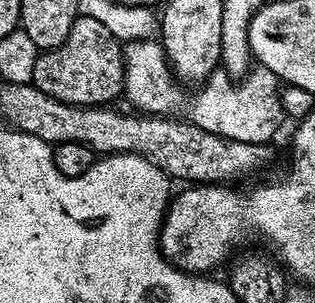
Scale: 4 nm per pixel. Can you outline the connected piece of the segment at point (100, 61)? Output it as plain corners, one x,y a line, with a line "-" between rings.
77,16
66,43
41,52
34,65
31,84
67,105
104,107
124,92
124,50
121,42
98,19

